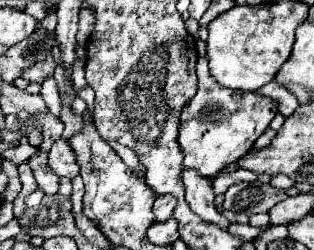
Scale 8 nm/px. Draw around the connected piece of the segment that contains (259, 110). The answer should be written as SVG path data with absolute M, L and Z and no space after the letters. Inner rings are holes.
M199 57L197 73L201 87L181 111L179 123L177 141L183 153L181 169L193 169L201 173L201 177L215 177L225 167L237 163L245 153L251 151L253 143L259 139L259 135L263 135L275 117L277 103L257 93L237 93L235 89L217 85L217 79L209 73L205 57Z

